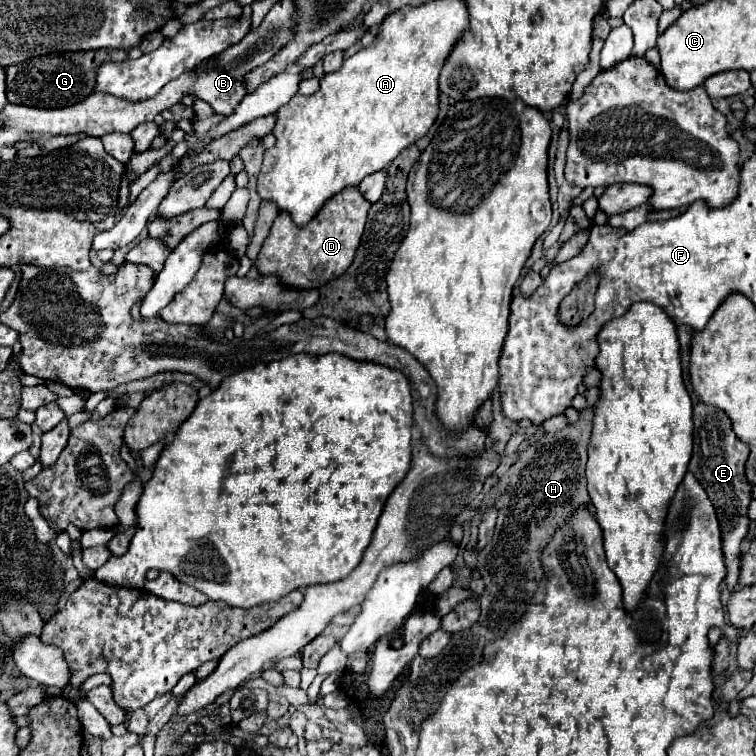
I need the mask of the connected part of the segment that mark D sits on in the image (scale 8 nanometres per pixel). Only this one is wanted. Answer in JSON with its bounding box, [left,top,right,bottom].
[254,187,370,289]

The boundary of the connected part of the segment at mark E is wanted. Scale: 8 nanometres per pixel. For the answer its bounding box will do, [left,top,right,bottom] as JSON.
[688,403,752,591]

